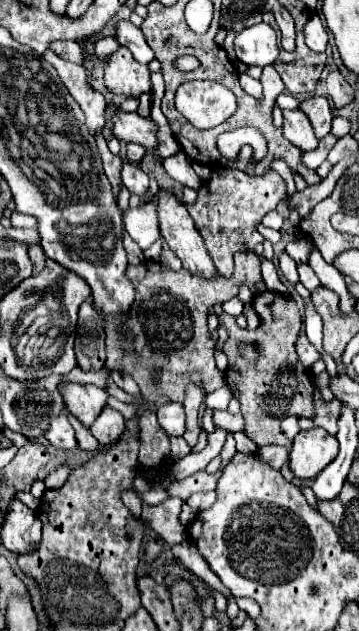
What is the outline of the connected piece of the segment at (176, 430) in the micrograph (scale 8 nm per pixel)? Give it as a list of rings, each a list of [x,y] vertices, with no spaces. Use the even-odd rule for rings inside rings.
[[[166,402],[156,410],[158,424],[170,436],[182,436],[186,432],[186,412],[184,406],[178,402]]]

